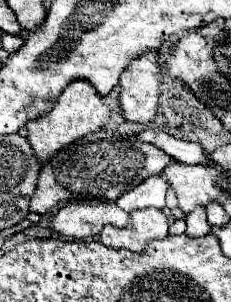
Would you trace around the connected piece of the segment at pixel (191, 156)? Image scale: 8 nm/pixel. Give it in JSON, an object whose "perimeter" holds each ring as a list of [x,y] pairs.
{"perimeter":[[[145,130],[145,132],[139,132],[135,138],[139,142],[147,142],[147,144],[153,144],[153,146],[161,148],[163,152],[173,156],[177,162],[183,162],[183,164],[211,164],[207,160],[207,154],[203,152],[203,148],[199,144],[177,140],[167,132]]]}

